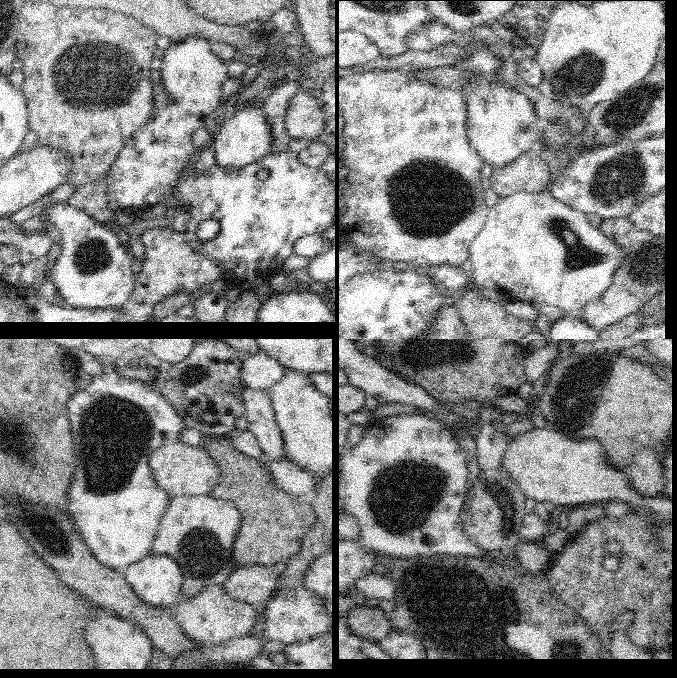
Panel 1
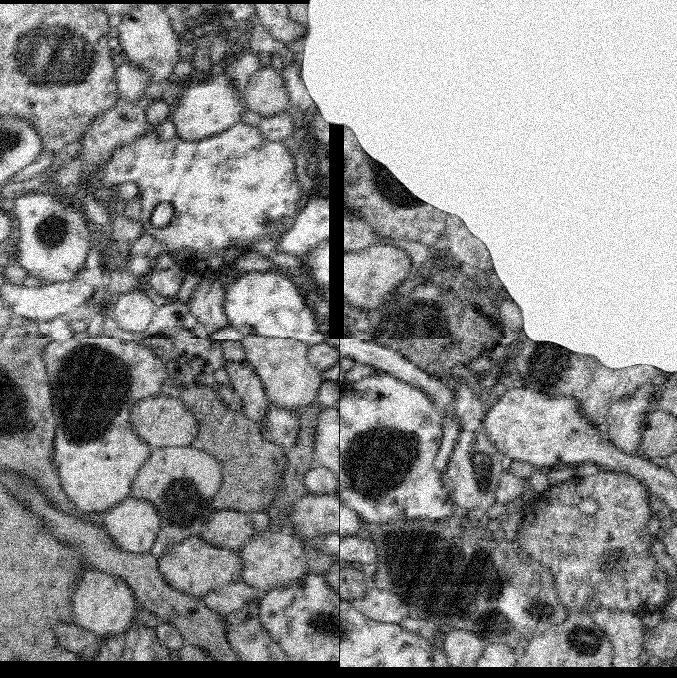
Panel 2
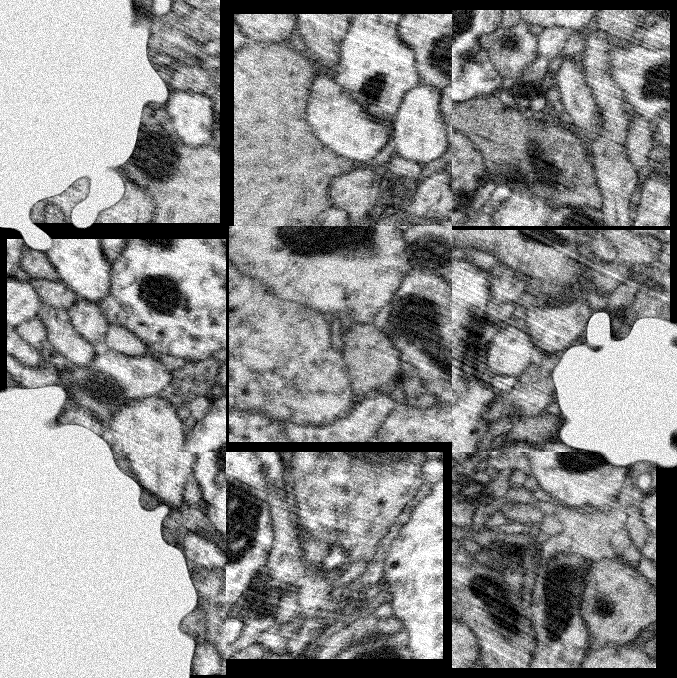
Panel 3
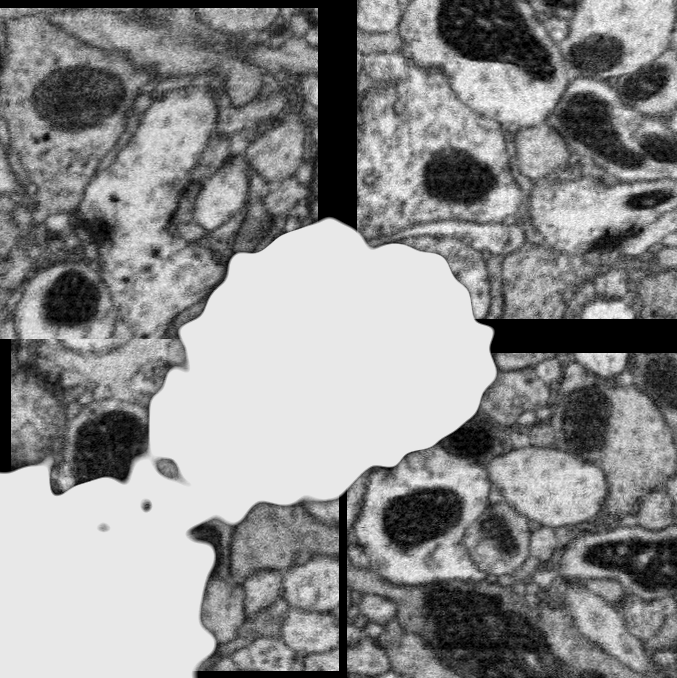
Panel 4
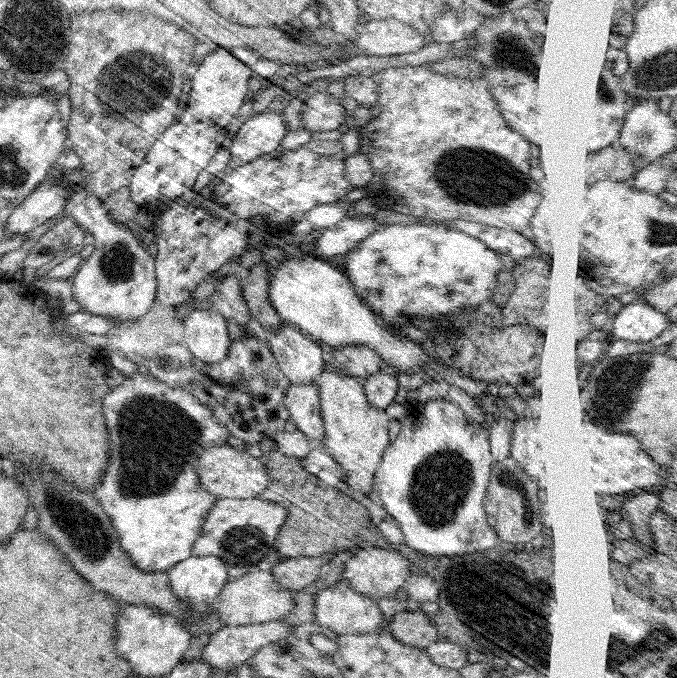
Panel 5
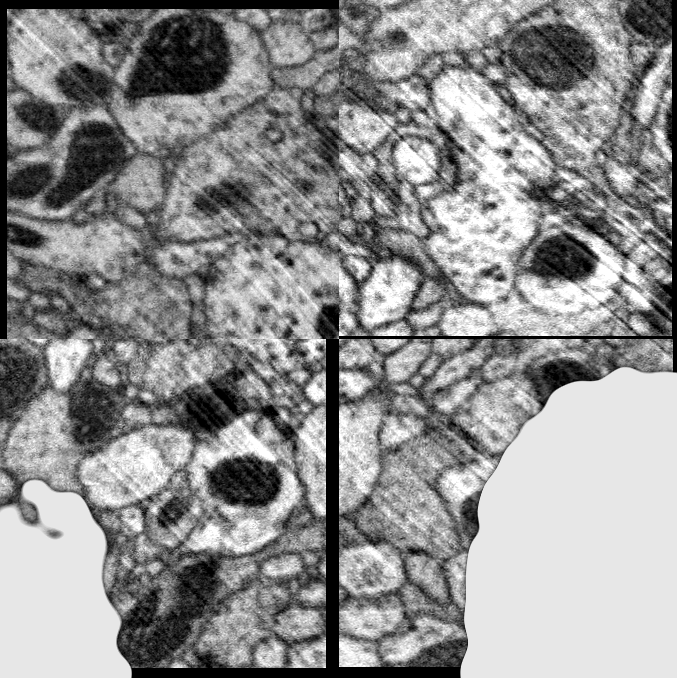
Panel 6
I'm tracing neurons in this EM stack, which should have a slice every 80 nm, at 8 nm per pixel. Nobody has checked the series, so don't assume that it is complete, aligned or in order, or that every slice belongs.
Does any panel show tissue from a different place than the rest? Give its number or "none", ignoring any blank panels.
none

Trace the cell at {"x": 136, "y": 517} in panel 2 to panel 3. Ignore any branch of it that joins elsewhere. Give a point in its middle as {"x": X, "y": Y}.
{"x": 418, "y": 133}

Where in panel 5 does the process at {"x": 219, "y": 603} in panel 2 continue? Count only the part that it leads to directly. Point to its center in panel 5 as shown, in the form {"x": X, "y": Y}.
{"x": 231, "y": 646}

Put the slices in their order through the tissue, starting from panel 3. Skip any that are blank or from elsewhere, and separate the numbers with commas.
3, 6, 4, 5, 1, 2

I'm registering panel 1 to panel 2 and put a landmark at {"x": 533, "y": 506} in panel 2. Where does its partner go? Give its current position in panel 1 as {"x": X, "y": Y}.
{"x": 557, "y": 548}

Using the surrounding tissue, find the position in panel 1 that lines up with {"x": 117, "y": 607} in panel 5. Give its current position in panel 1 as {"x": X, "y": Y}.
{"x": 79, "y": 600}

